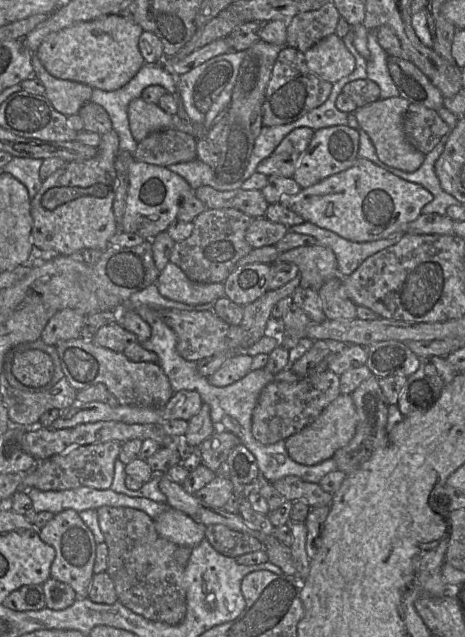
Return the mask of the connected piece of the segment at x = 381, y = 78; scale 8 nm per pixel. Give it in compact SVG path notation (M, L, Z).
M368 30L367 42L370 51L370 56L366 64L367 78L379 86L379 99L399 96L399 91L390 76L387 66L387 58L389 55L379 44L374 30Z

